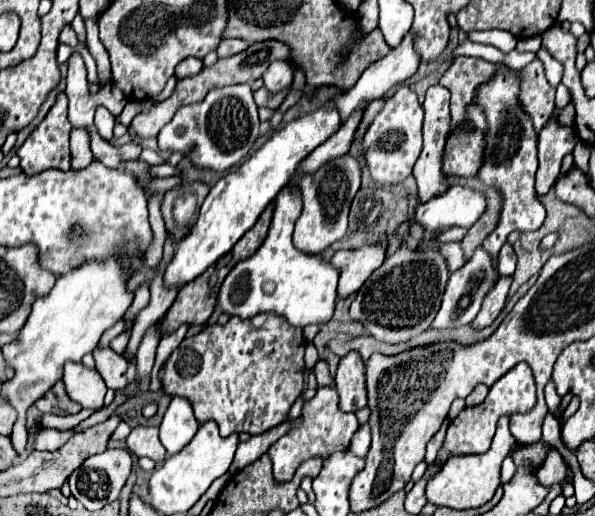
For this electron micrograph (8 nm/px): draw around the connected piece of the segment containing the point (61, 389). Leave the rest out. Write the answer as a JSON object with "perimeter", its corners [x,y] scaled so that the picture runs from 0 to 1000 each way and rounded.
{"perimeter":[[[96,740],[79,760],[79,767],[72,767],[72,771],[66,771],[66,779],[59,779],[59,787],[66,791],[69,802],[99,802],[99,806],[129,802],[136,795],[136,787],[113,767],[106,740]]]}

